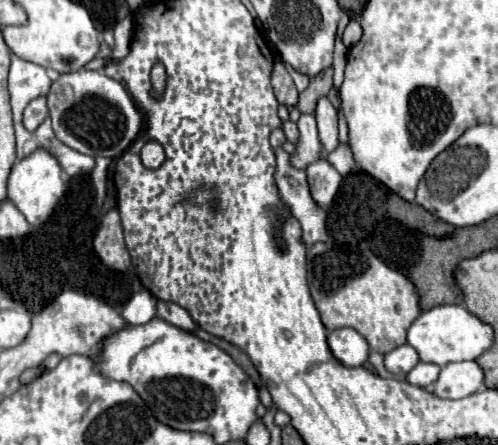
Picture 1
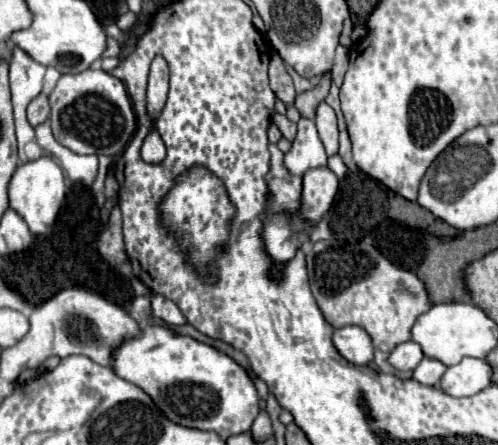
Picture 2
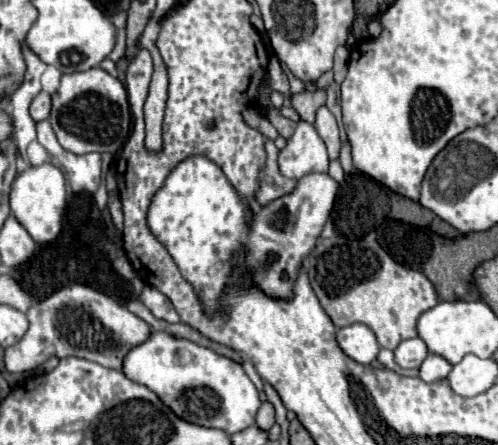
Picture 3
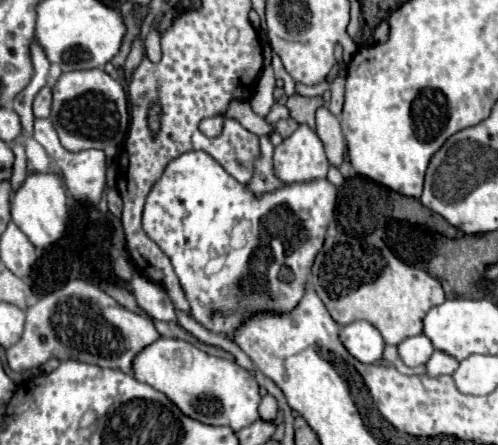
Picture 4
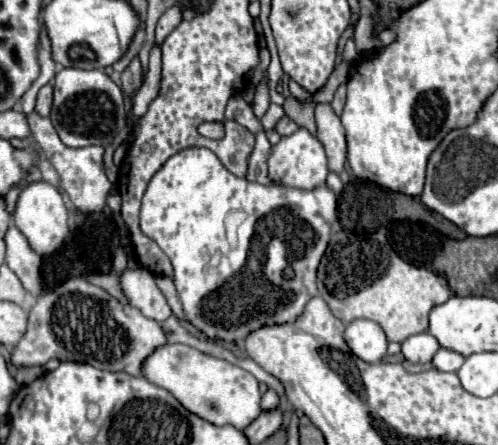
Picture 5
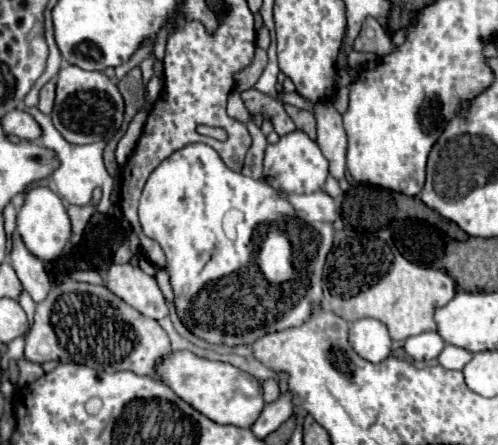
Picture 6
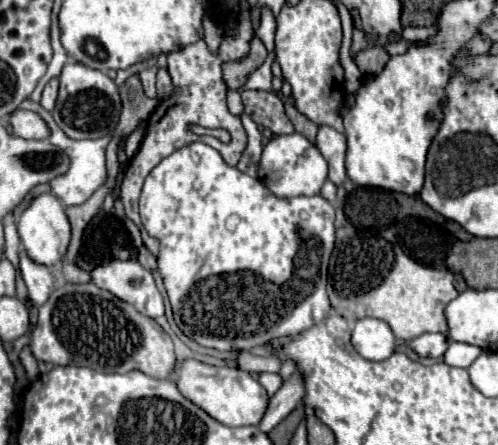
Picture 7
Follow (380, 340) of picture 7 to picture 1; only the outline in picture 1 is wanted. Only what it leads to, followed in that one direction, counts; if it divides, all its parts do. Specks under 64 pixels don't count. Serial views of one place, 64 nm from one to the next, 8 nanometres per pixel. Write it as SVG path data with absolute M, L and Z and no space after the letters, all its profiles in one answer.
M338 328L328 332L328 344L332 354L346 366L362 366L370 354L368 342L354 328Z

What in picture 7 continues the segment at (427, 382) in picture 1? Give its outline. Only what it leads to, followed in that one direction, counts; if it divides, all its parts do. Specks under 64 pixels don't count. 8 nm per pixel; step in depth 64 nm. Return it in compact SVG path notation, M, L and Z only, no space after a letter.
M450 342L446 354L444 354L444 362L450 366L458 366L458 368L468 368L468 364L472 364L472 360L476 360L476 356L480 356L482 348L476 348L474 344L460 344L460 342Z

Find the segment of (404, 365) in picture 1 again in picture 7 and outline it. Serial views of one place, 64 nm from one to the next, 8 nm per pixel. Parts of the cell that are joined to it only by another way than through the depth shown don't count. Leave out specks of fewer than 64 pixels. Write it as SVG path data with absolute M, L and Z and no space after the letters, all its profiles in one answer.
M422 334L414 340L408 342L410 348L418 354L418 356L430 356L430 358L440 358L444 356L444 352L448 350L448 336L446 334Z

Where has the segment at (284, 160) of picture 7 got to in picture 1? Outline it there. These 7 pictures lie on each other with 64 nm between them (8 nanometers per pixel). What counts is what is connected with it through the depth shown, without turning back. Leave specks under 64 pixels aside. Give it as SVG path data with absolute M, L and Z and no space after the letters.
M302 114L298 120L300 140L296 144L296 152L290 156L290 164L298 170L304 170L308 164L314 164L316 160L324 158L322 144L318 140L316 130L316 118L312 114Z

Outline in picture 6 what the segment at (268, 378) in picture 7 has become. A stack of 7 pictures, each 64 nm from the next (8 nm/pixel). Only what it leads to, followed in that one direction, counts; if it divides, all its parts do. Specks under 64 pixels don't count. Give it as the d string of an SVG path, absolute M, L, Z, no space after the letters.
M274 378L272 380L264 380L262 386L264 386L264 400L266 402L274 402L280 396L280 388L278 388L278 382Z

